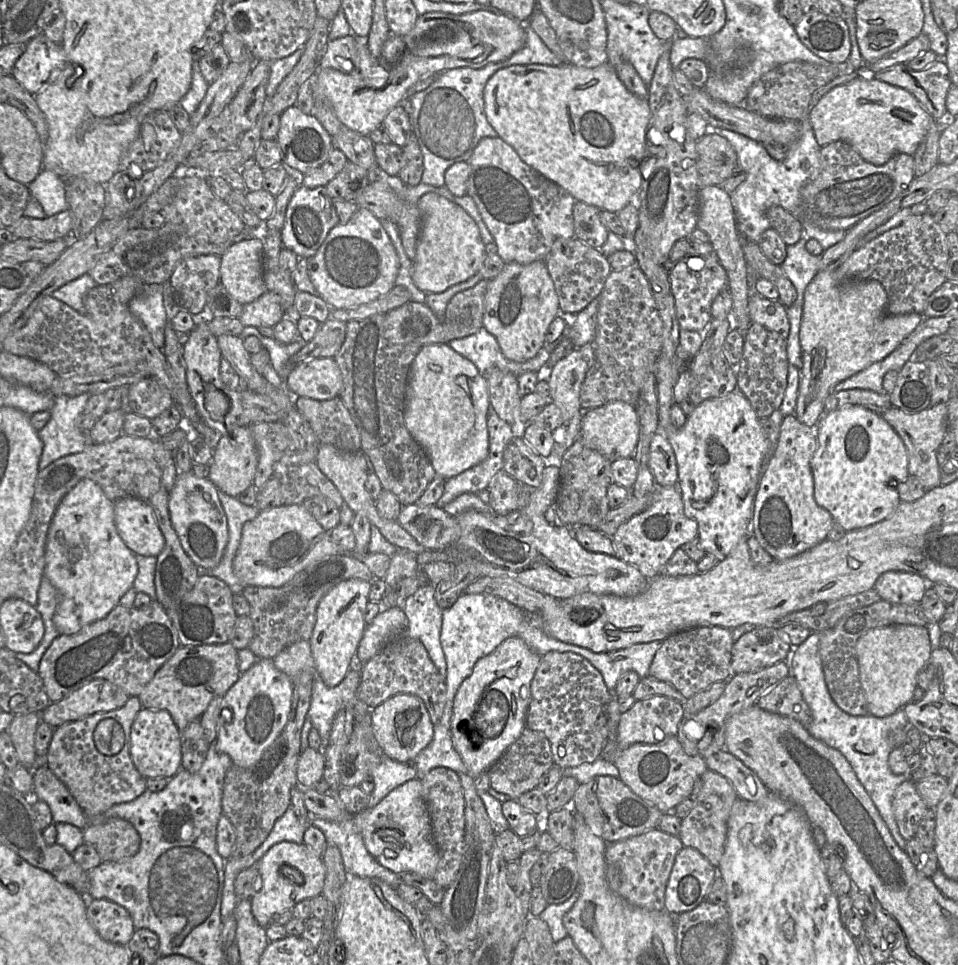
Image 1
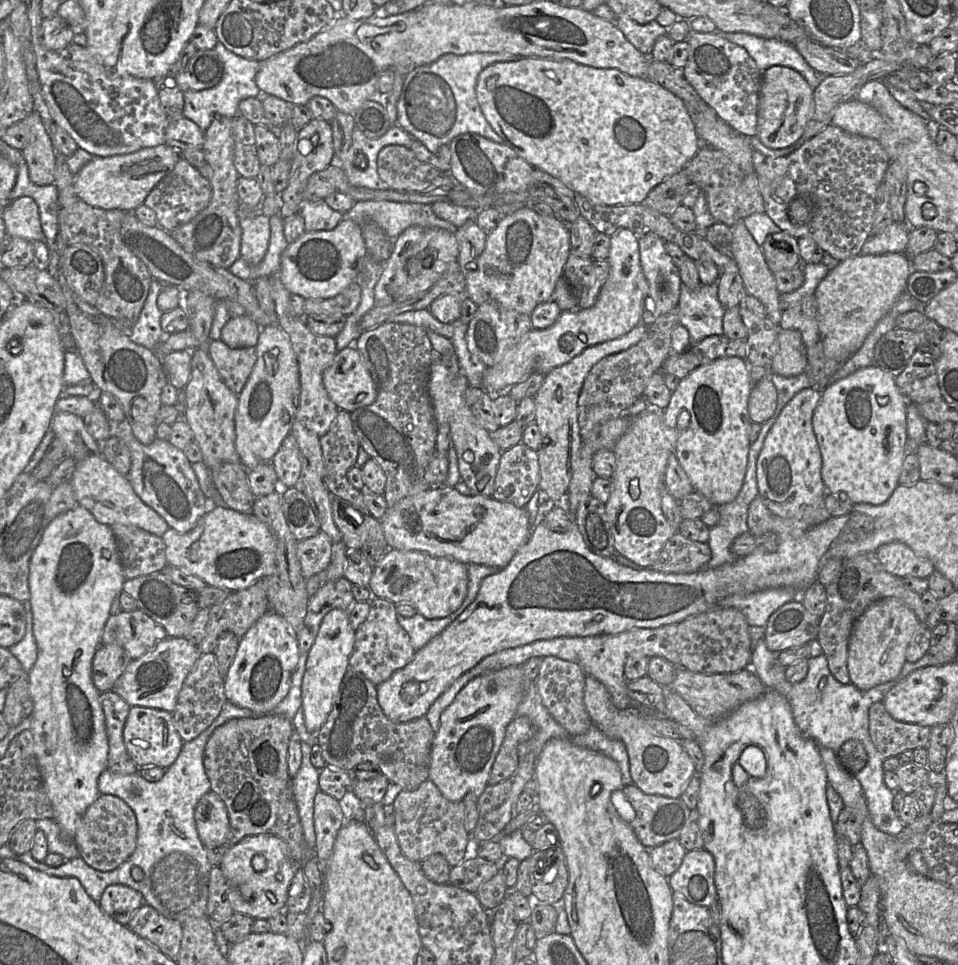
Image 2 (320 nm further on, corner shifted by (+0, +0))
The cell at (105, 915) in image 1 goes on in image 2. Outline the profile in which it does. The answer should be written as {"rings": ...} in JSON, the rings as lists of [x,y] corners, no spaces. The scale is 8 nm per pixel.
{"rings":[[[122,884],[106,887],[98,902],[107,915],[125,926],[143,903],[144,899],[140,892]]]}

